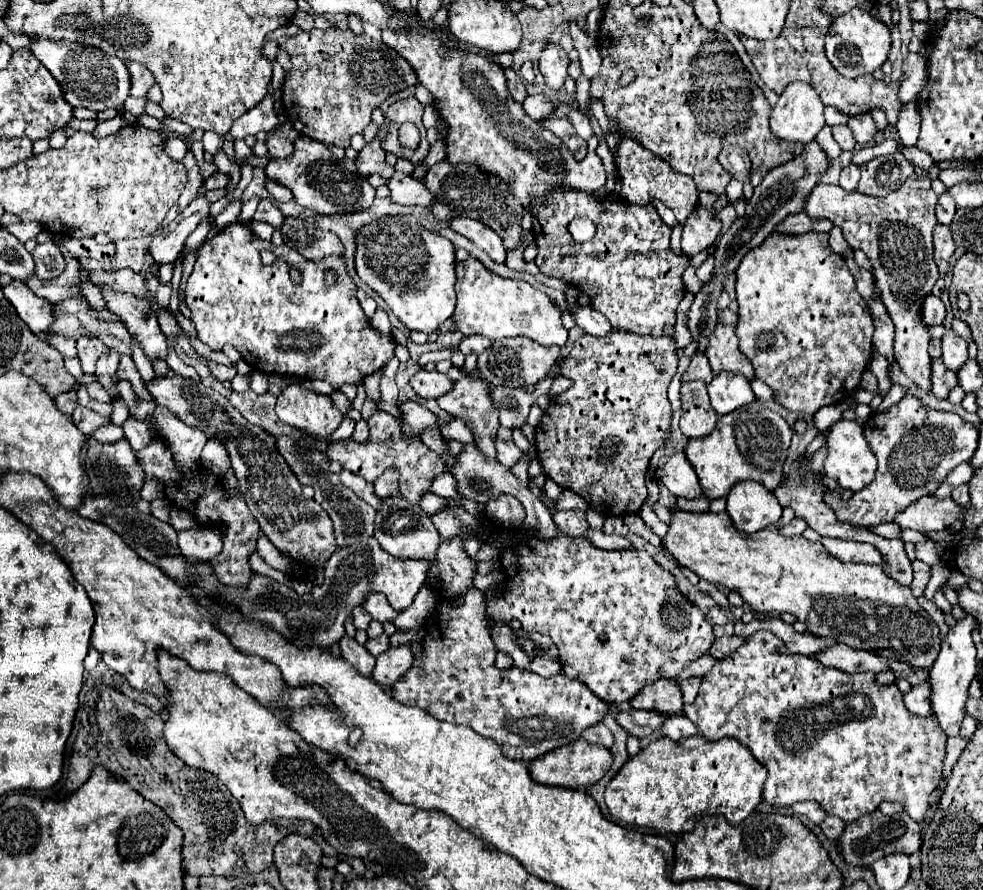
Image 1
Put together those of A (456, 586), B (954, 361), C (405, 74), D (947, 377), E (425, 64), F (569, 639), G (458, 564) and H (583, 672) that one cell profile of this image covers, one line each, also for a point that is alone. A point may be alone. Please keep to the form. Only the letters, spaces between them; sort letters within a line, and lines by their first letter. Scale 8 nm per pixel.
A G
B
C
D
E
F H

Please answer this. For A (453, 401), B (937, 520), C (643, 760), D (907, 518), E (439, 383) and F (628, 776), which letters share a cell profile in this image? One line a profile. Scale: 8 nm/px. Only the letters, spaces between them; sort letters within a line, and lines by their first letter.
A
B D
C F
E

